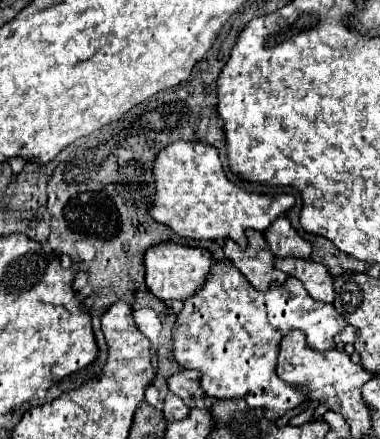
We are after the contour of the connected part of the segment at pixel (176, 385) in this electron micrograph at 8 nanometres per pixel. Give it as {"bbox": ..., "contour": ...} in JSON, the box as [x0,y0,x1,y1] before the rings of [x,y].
{"bbox":[167,371,203,407],"contour":[[[179,371],[167,379],[167,389],[183,399],[187,407],[195,407],[197,399],[203,397],[199,387],[199,373],[197,371]]]}

